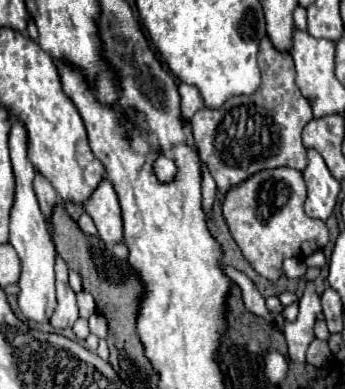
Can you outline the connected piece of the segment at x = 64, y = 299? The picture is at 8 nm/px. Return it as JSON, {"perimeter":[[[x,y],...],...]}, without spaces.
{"perimeter":[[[57,255],[55,259],[55,287],[57,287],[57,307],[49,319],[55,331],[69,329],[79,319],[75,293],[67,283],[67,263]]]}

